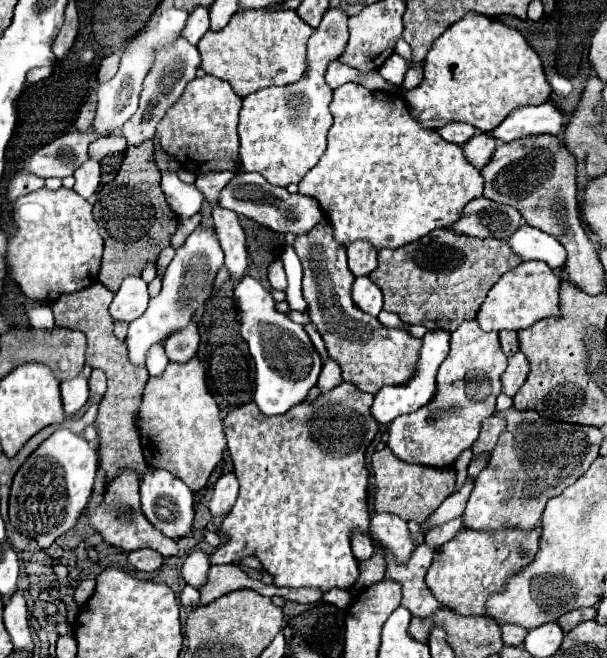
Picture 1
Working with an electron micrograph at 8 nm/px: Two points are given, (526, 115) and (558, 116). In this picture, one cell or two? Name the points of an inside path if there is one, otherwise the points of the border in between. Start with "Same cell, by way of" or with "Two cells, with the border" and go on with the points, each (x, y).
Same cell, by way of (542, 114)

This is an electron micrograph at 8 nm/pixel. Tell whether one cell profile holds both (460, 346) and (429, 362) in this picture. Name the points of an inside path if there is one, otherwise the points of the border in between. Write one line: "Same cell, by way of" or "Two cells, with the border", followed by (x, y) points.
Two cells, with the border (410, 413), (427, 407), (427, 404), (434, 400), (438, 392), (437, 374), (443, 360), (447, 358), (450, 352), (451, 333)

